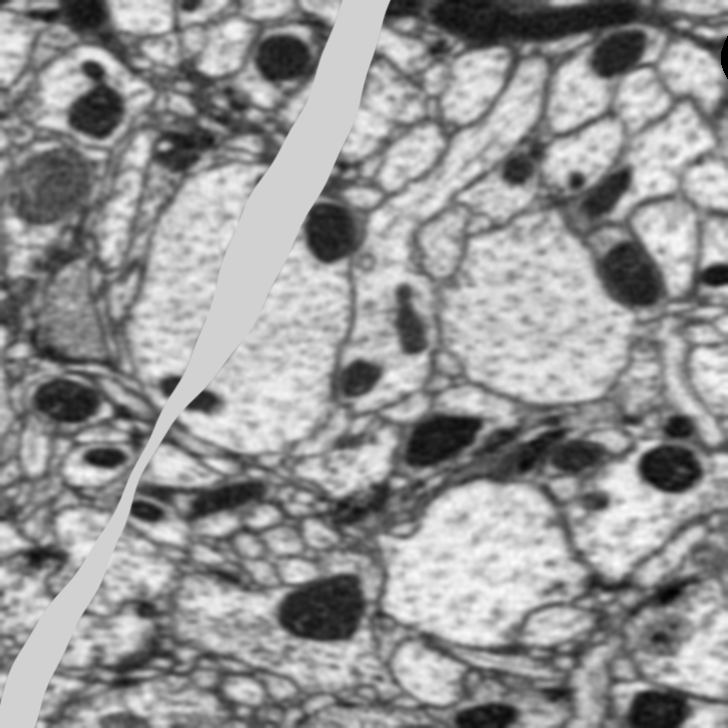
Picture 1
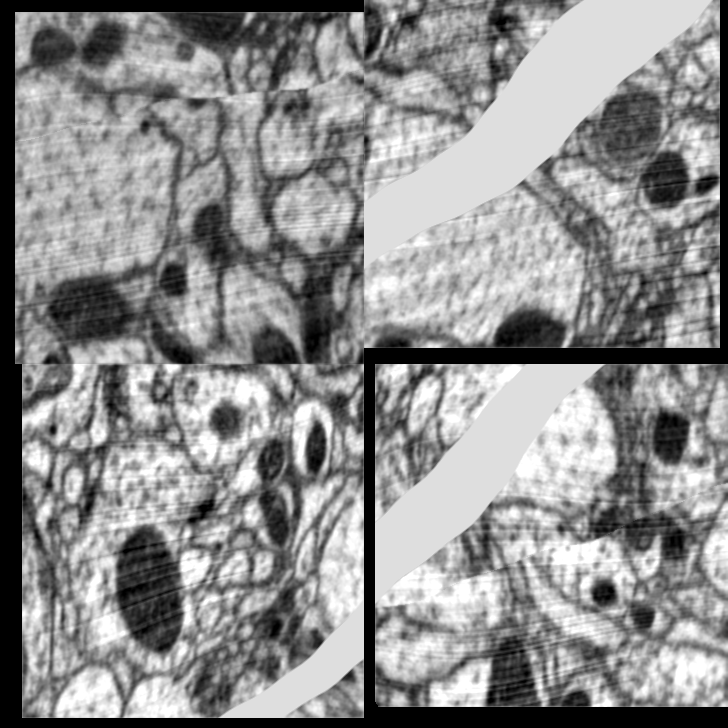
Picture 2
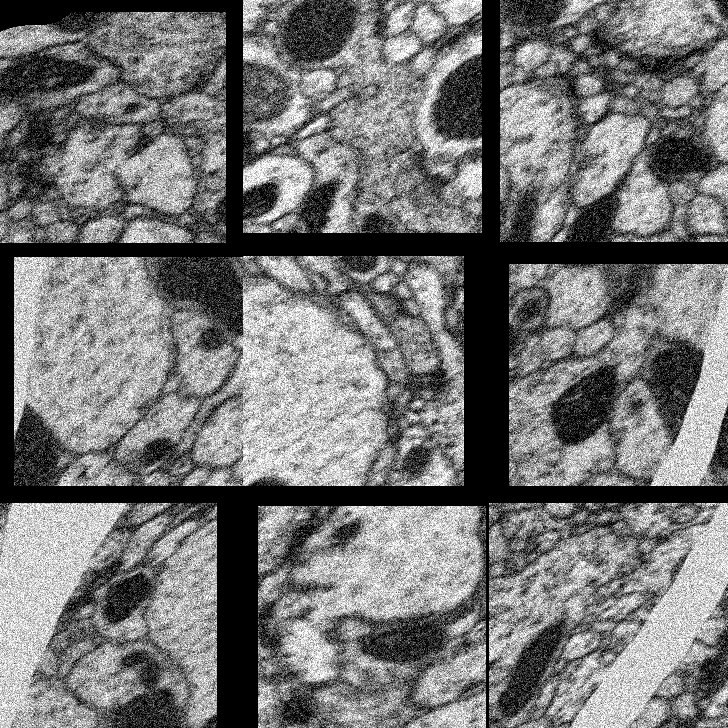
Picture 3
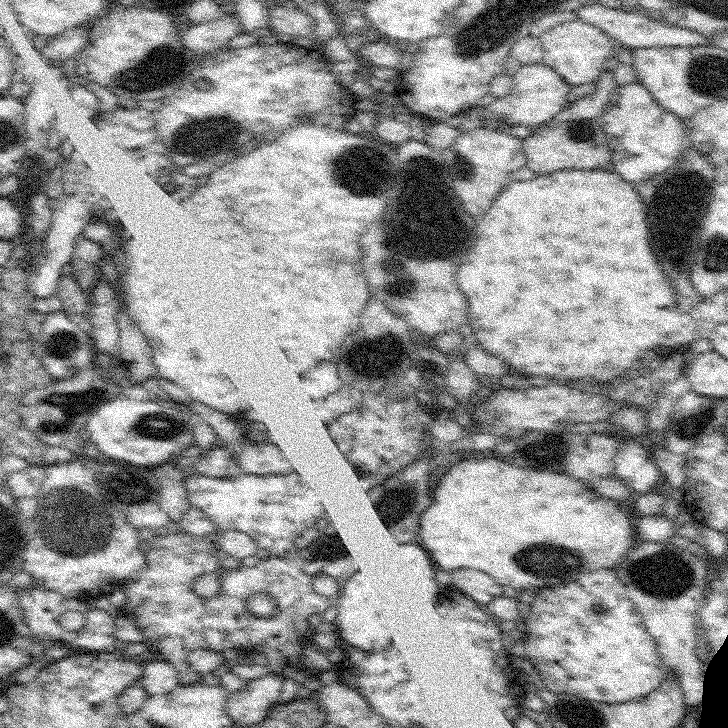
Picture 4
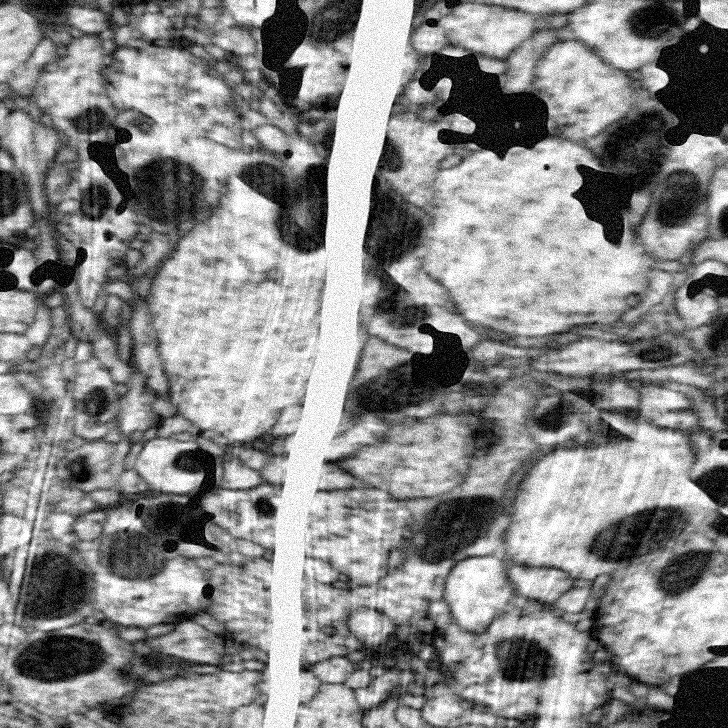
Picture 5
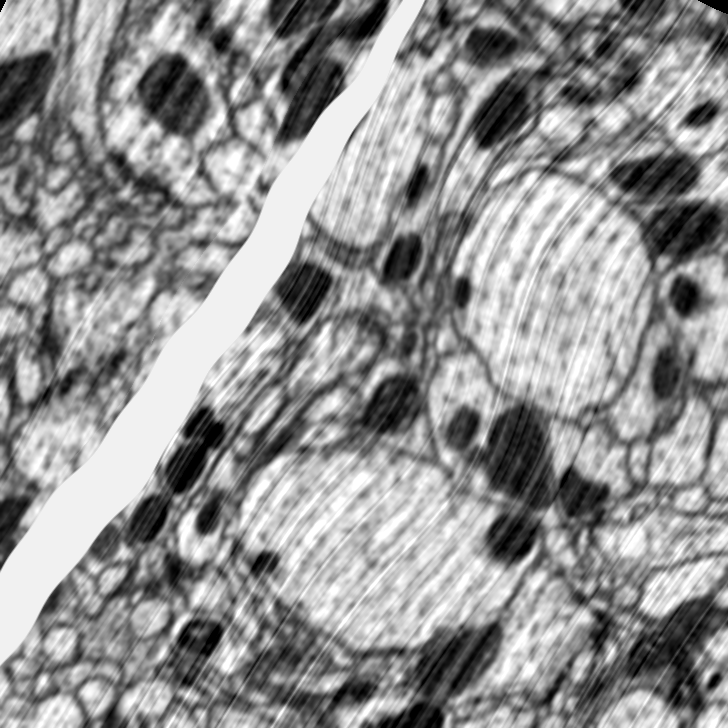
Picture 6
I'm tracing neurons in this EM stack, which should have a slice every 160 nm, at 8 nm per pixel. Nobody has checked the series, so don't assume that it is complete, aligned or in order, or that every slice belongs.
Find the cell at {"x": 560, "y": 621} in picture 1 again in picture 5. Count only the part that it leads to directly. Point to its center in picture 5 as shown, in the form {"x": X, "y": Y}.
{"x": 552, "y": 586}

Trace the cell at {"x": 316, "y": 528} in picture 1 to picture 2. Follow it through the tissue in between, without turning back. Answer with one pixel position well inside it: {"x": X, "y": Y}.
{"x": 209, "y": 610}

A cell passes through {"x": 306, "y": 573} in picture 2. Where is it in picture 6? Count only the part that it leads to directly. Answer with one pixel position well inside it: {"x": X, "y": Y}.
{"x": 328, "y": 432}

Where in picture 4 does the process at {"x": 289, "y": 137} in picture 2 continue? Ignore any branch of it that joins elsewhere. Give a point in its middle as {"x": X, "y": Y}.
{"x": 536, "y": 97}

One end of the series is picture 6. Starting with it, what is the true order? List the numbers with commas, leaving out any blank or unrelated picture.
6, 5, 4, 3, 2, 1

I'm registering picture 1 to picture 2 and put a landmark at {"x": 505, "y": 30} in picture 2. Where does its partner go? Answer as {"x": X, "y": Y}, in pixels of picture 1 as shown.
{"x": 37, "y": 263}

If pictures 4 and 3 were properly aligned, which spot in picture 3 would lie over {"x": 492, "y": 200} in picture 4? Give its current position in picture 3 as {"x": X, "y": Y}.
{"x": 179, "y": 347}

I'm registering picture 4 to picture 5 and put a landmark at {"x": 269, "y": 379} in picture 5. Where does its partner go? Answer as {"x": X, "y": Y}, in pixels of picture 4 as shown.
{"x": 308, "y": 315}

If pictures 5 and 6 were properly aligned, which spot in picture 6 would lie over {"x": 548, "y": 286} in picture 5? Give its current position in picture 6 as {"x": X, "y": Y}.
{"x": 495, "y": 252}

